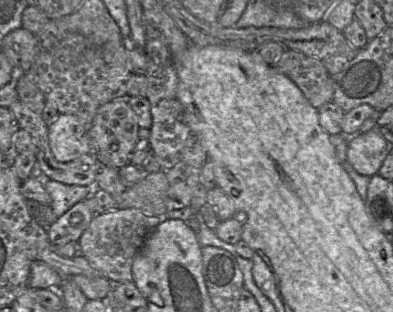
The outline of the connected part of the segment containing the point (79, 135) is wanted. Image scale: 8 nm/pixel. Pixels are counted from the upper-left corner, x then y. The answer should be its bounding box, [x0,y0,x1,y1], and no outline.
[48,114,91,162]

